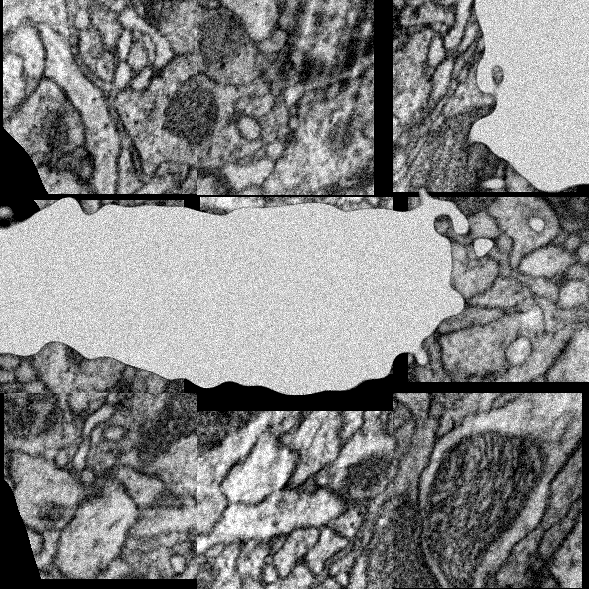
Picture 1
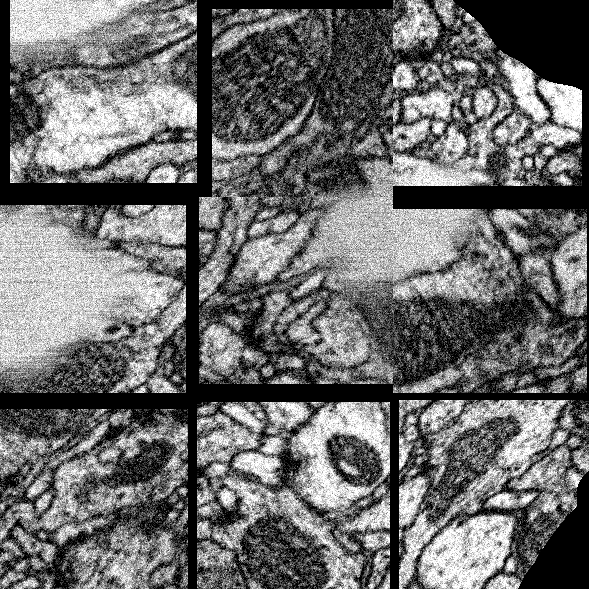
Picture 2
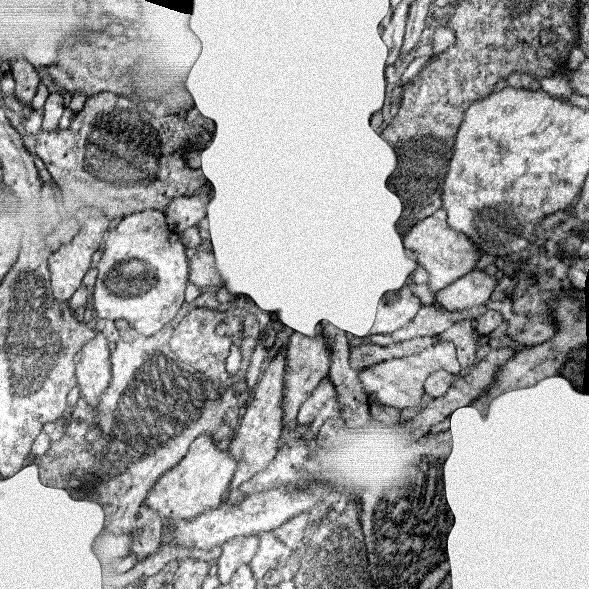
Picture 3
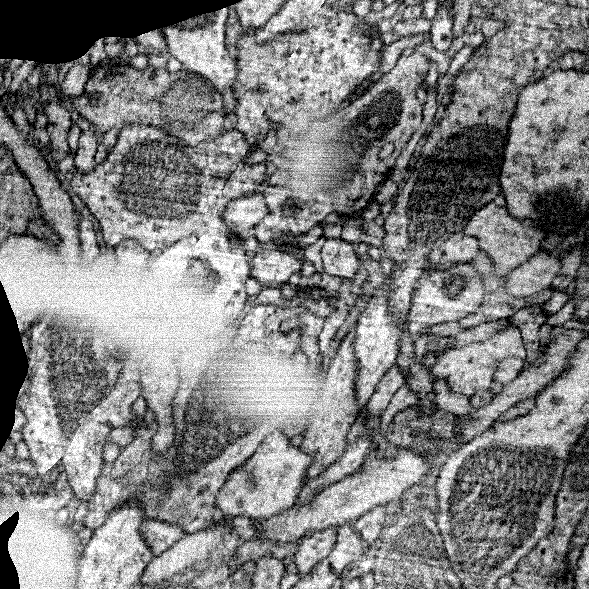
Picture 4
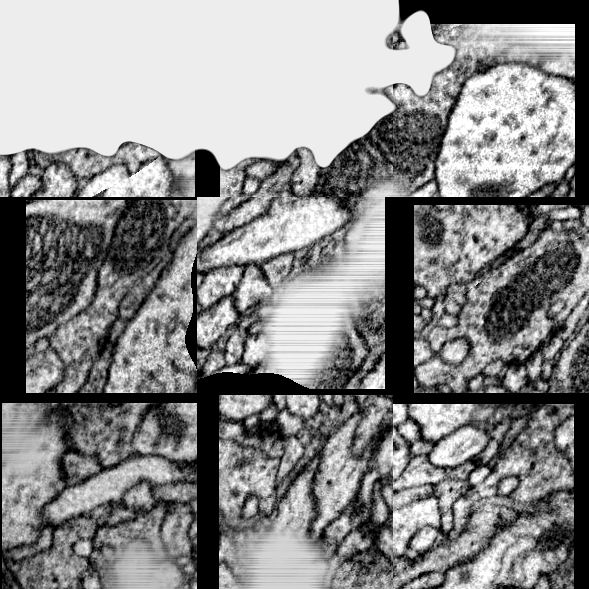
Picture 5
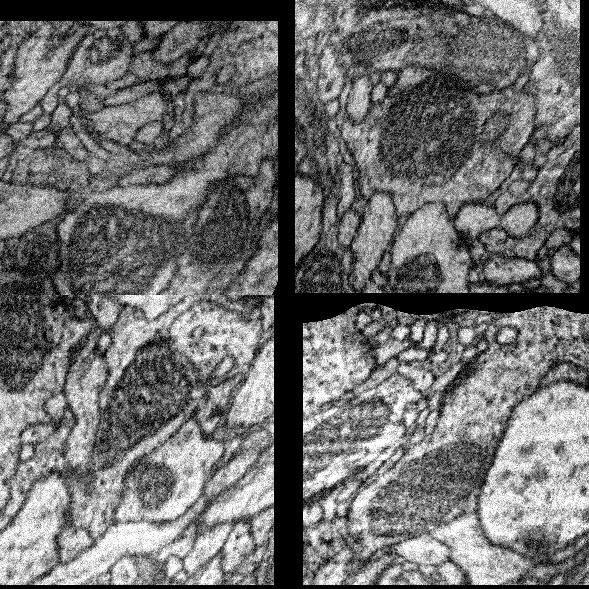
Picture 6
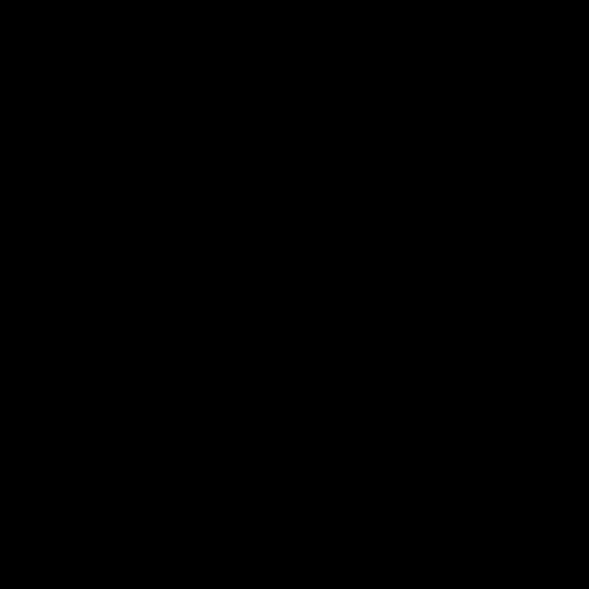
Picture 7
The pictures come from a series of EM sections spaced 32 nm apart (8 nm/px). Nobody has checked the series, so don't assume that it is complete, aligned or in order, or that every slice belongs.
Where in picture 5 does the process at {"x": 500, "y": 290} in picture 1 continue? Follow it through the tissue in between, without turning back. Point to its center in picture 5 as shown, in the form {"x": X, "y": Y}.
{"x": 419, "y": 472}

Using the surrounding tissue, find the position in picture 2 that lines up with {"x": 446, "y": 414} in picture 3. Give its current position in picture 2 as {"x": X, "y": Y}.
{"x": 170, "y": 143}

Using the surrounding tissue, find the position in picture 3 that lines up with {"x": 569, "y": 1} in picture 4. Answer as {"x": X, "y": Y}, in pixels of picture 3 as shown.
{"x": 522, "y": 17}

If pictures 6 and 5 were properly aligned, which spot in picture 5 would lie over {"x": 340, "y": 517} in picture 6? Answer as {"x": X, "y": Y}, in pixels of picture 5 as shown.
{"x": 547, "y": 381}

